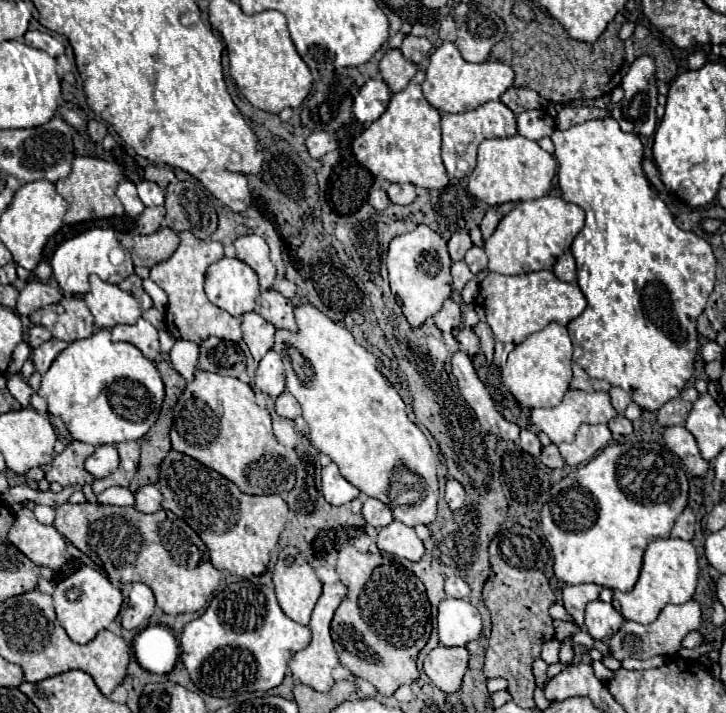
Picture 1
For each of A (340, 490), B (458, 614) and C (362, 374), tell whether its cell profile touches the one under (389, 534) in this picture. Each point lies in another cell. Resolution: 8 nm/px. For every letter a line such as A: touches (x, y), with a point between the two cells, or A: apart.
A: apart
B: apart
C: touches (404, 523)

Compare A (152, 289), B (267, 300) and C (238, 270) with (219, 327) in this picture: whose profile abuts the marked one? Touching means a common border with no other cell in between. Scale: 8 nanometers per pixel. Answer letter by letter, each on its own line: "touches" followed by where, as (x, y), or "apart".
A: touches (163, 290)
B: apart
C: touches (207, 295)

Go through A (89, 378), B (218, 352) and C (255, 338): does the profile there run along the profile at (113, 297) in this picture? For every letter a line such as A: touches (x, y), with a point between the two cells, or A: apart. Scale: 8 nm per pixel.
A: touches (103, 327)
B: apart
C: apart

